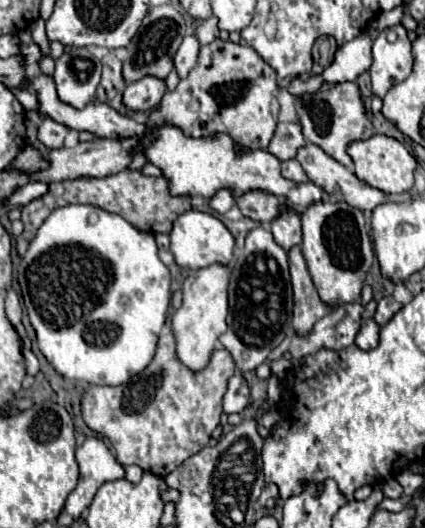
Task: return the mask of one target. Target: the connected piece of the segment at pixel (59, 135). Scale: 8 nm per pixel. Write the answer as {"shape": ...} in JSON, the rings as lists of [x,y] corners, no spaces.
{"shape":[[[43,120],[43,124],[39,126],[39,140],[49,148],[61,148],[63,146],[63,140],[67,136],[69,128],[63,126],[63,124],[55,124],[55,120]]]}

